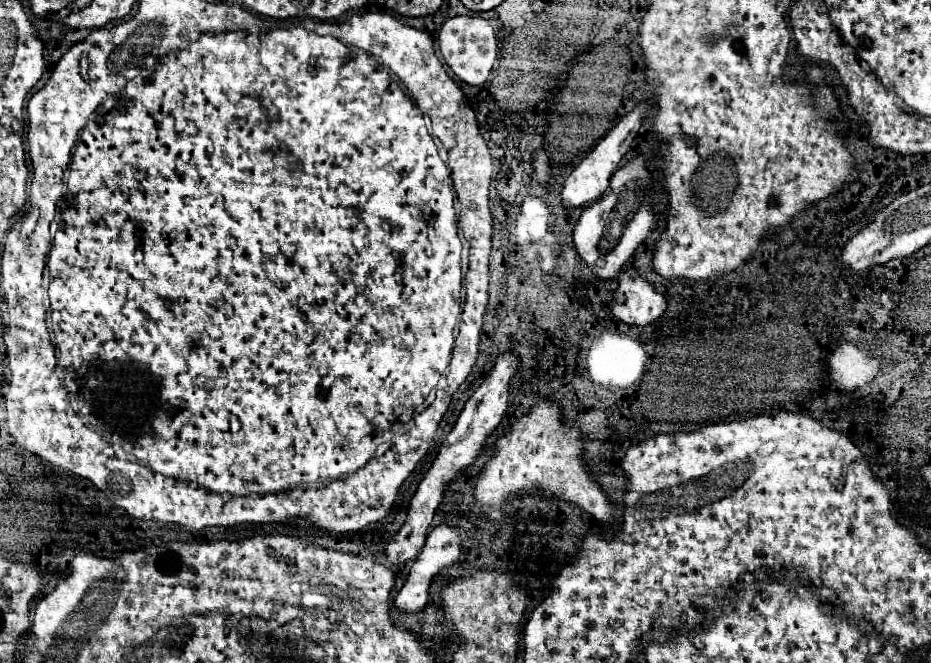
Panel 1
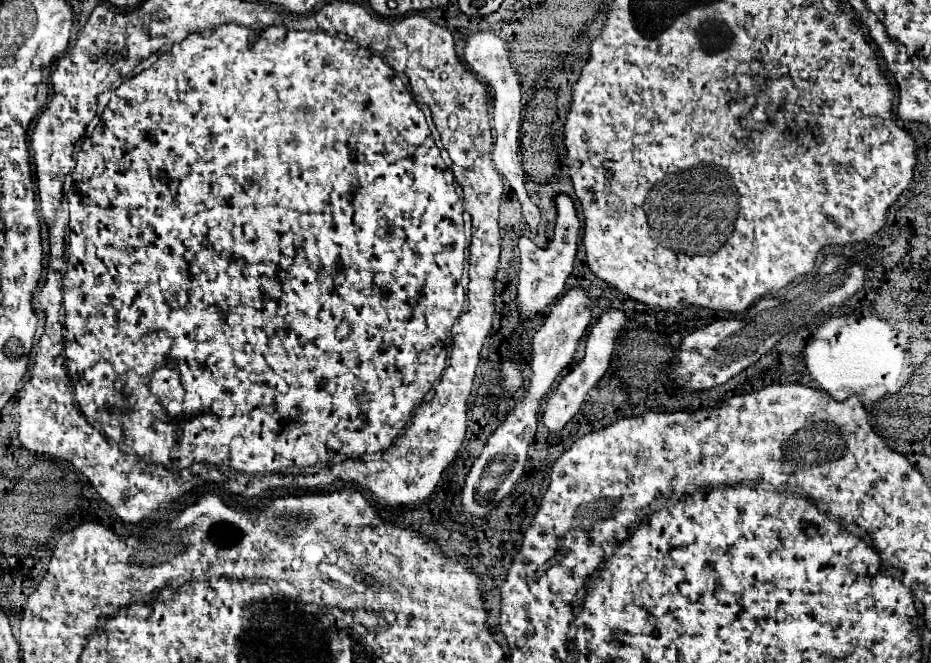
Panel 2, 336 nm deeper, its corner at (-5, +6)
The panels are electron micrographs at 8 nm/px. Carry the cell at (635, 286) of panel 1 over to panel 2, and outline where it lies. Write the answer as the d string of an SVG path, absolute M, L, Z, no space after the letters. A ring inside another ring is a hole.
M605 310L601 314L601 318L597 320L597 324L593 326L589 338L587 338L587 348L585 348L585 358L559 382L557 390L551 392L551 396L547 396L547 402L545 402L545 410L543 410L543 424L557 432L561 430L579 410L579 406L583 404L585 400L585 394L597 384L597 380L605 374L605 370L609 368L609 362L611 362L611 356L615 352L615 346L617 346L617 338L621 336L621 332L625 330L627 326L627 314L623 310Z

